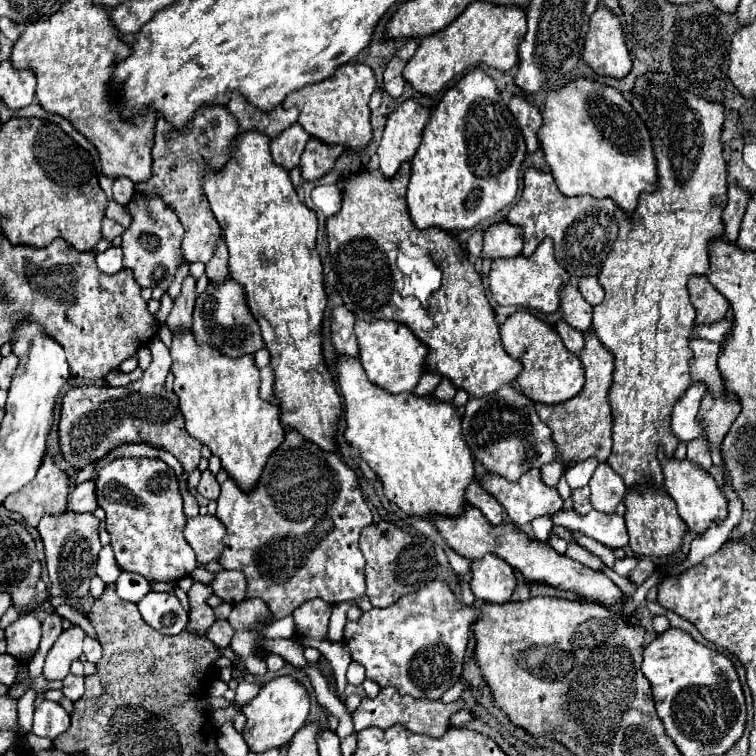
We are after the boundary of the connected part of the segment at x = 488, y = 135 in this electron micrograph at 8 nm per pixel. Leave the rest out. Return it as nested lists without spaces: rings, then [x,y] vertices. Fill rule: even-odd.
[[[479,68],[471,70],[453,88],[449,88],[441,102],[433,108],[429,124],[423,132],[423,142],[411,160],[407,204],[415,226],[421,230],[437,226],[445,232],[469,230],[505,206],[511,206],[517,196],[519,168],[525,154],[525,140],[521,136],[519,124],[499,98],[495,82]]]

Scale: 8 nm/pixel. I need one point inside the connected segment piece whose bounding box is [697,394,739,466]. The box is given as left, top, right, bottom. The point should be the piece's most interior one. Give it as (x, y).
(716, 416)

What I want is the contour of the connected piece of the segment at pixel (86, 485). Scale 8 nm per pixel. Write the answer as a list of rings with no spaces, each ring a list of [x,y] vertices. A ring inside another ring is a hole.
[[[83,482],[73,490],[69,496],[69,508],[73,512],[93,512],[97,508],[95,482]]]

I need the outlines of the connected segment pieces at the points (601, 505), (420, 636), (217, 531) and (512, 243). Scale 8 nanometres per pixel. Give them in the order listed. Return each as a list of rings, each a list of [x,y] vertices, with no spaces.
[[[599,464],[593,478],[589,480],[591,488],[591,506],[599,512],[611,514],[625,496],[625,484],[609,468],[609,464]]]
[[[433,580],[431,584],[427,584],[427,586],[423,586],[423,588],[419,588],[419,590],[415,590],[415,592],[411,592],[411,594],[405,594],[405,596],[401,596],[395,604],[391,604],[391,606],[387,606],[387,608],[371,608],[369,612],[363,612],[361,614],[361,618],[359,620],[347,620],[347,624],[345,624],[345,644],[349,646],[349,650],[351,650],[351,658],[355,660],[355,662],[359,662],[361,666],[365,666],[365,670],[367,670],[367,678],[369,680],[373,680],[373,682],[377,682],[381,688],[387,688],[387,686],[393,686],[401,696],[413,696],[413,698],[425,698],[425,700],[439,700],[459,678],[461,678],[461,670],[463,670],[463,658],[465,658],[465,648],[467,648],[467,642],[469,642],[469,628],[475,618],[477,618],[480,614],[481,608],[483,607],[484,601],[477,600],[472,606],[467,606],[467,604],[463,604],[463,602],[459,602],[457,598],[455,598],[455,594],[451,592],[451,588],[447,586],[447,582],[443,582],[443,580]]]
[[[195,516],[187,518],[185,524],[185,540],[197,554],[199,564],[207,564],[217,560],[221,554],[221,540],[225,536],[225,526],[215,516]]]
[[[499,222],[485,230],[481,258],[489,260],[513,258],[521,254],[521,248],[523,248],[521,230],[509,222]]]

